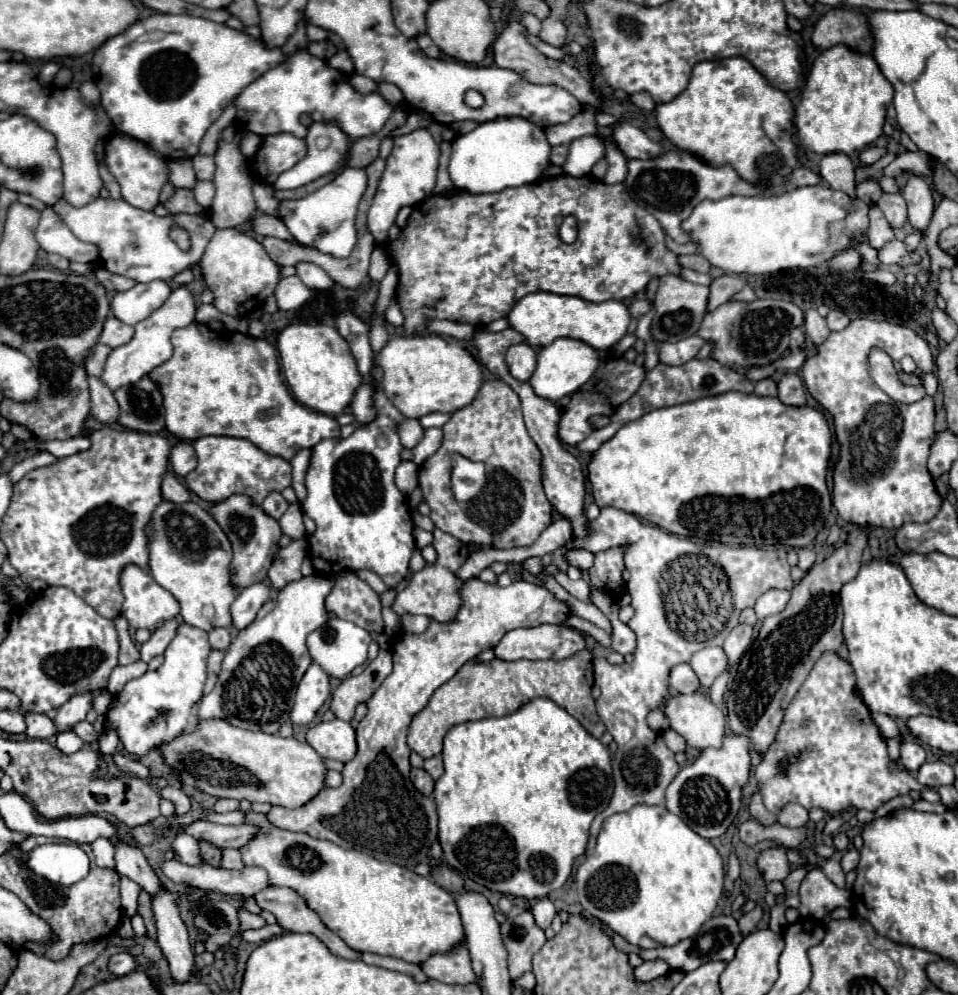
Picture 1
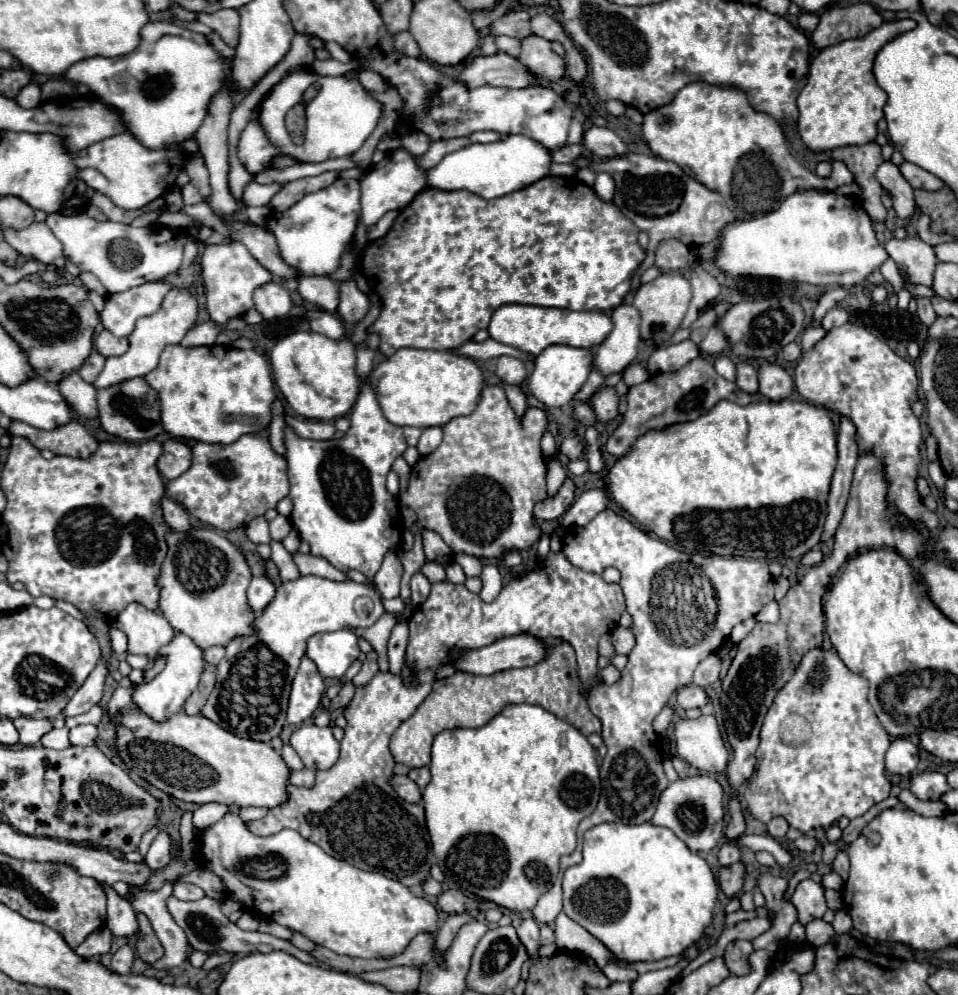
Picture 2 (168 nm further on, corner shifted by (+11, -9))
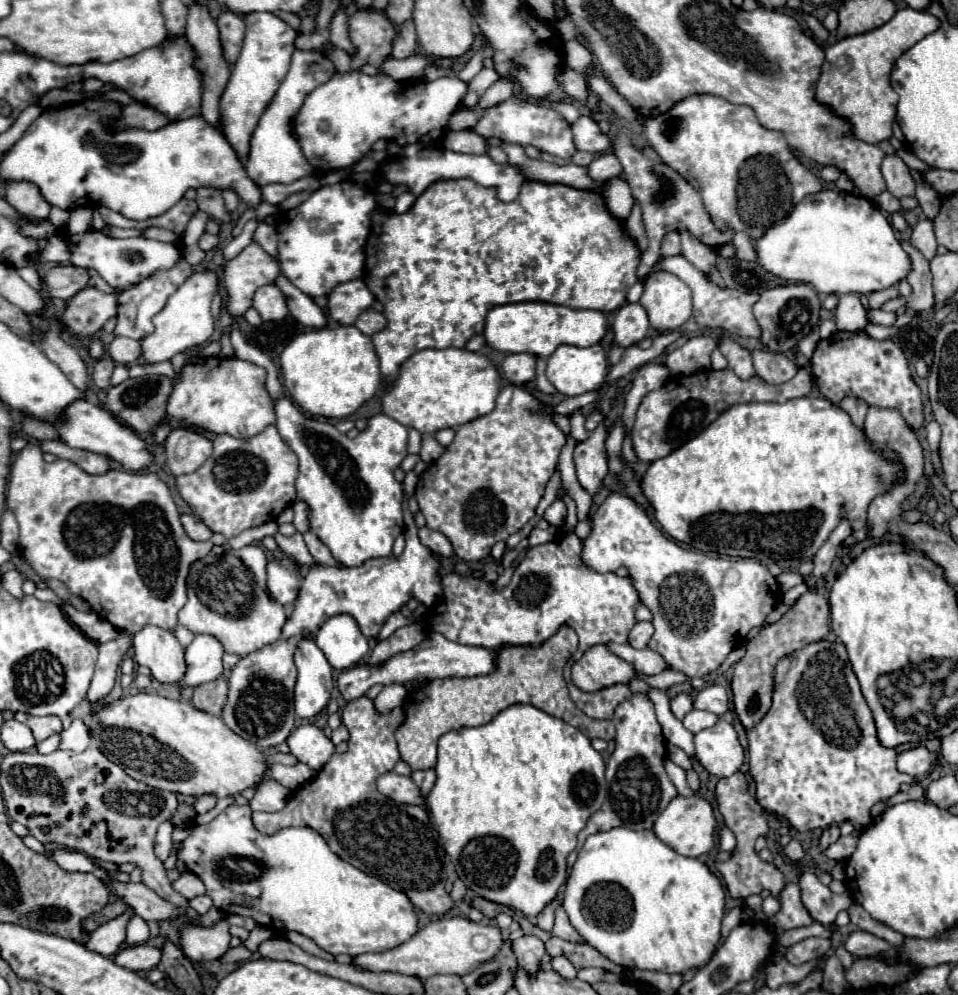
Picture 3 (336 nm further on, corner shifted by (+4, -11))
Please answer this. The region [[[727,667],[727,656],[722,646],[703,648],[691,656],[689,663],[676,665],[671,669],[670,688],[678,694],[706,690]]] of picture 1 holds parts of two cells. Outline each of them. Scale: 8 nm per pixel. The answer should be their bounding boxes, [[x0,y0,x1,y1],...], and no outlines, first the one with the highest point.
[[688,646,728,690],[669,663,703,694]]

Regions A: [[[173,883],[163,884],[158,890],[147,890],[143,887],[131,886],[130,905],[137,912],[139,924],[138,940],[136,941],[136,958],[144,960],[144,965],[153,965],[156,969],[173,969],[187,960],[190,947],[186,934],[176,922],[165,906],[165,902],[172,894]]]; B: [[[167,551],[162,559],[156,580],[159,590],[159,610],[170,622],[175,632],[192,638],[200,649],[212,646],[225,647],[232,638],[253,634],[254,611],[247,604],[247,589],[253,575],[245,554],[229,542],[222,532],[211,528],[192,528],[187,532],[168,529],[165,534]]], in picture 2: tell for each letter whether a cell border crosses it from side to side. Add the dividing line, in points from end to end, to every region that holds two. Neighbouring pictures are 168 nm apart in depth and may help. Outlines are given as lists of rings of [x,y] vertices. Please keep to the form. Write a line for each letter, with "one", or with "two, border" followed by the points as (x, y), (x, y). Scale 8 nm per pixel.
A: two, border (137, 913), (142, 912), (146, 916), (163, 948), (161, 956), (152, 964)
B: one

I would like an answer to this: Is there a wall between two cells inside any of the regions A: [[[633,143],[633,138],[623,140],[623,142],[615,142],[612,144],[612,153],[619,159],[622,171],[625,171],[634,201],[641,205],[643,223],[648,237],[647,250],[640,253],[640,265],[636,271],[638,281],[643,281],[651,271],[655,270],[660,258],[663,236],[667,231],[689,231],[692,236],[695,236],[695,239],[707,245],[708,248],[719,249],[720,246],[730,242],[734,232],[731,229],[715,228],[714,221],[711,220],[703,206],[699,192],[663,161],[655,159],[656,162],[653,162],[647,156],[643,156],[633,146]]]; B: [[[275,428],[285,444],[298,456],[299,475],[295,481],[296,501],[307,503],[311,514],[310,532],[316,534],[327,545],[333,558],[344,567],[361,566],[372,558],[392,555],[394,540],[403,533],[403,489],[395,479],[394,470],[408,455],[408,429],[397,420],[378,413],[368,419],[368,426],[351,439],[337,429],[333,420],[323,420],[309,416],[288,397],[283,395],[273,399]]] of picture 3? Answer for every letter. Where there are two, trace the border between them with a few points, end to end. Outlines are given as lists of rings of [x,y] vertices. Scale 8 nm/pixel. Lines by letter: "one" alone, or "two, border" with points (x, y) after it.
A: one
B: one

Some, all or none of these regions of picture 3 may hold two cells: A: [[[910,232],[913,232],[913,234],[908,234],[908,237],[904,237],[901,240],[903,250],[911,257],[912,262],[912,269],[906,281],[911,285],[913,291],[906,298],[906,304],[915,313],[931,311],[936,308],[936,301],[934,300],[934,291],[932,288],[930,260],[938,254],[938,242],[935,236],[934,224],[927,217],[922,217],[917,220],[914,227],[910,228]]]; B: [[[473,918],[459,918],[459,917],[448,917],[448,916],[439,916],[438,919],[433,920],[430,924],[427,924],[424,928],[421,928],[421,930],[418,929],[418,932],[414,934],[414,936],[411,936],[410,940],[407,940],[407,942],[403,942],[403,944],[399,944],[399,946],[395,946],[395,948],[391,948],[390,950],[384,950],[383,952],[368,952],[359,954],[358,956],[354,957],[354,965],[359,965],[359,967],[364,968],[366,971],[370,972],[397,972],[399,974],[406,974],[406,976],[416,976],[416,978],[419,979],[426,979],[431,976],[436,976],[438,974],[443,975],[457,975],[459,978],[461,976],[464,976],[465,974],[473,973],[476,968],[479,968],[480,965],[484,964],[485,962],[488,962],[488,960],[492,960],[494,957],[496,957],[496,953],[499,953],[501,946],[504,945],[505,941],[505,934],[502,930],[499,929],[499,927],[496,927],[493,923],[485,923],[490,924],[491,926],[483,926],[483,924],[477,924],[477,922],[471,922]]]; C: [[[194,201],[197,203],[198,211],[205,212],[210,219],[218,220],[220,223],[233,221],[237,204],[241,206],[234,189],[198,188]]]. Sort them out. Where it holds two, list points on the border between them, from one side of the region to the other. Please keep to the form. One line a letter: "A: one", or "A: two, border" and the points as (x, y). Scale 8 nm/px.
A: two, border (908, 236), (909, 240), (929, 261)
B: one
C: two, border (222, 190), (221, 196), (224, 207), (233, 214)

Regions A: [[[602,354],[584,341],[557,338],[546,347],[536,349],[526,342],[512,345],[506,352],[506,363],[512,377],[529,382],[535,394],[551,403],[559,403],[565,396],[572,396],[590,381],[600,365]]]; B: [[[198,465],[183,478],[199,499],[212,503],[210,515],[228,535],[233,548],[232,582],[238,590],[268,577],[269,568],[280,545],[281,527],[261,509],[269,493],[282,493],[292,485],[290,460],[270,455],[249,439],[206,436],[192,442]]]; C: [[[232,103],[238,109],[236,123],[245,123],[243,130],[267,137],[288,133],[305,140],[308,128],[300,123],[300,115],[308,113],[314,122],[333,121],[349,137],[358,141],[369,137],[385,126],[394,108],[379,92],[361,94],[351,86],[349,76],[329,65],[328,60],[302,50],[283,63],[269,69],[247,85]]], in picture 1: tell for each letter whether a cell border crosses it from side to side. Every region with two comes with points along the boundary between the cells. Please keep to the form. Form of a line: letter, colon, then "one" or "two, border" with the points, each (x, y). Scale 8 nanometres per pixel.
A: two, border (537, 349), (536, 366), (528, 378), (529, 381)
B: two, border (213, 504), (225, 500), (233, 494), (241, 493), (246, 494), (254, 504), (260, 506)
C: one

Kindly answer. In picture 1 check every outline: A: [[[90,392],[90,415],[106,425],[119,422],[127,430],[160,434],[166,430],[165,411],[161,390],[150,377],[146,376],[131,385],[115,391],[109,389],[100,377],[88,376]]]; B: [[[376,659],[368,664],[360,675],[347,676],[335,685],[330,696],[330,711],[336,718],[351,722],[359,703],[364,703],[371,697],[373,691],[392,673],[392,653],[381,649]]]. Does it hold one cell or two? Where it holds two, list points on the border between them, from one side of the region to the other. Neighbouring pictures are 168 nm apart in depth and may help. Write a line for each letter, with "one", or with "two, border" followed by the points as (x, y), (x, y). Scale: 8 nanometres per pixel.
A: two, border (114, 391), (113, 396), (119, 408), (118, 421)
B: one

